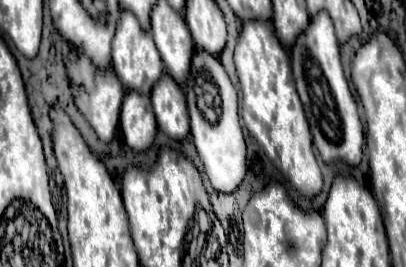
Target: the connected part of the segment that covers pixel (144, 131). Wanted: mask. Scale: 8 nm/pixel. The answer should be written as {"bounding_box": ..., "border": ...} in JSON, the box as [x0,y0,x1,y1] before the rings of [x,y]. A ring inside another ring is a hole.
{"bounding_box":[120,93,158,153],"border":[[[126,93],[124,95],[124,103],[122,103],[122,111],[120,111],[120,131],[122,131],[124,143],[134,153],[144,153],[152,145],[158,129],[156,129],[156,117],[152,117],[150,97],[140,97],[140,93]]]}

